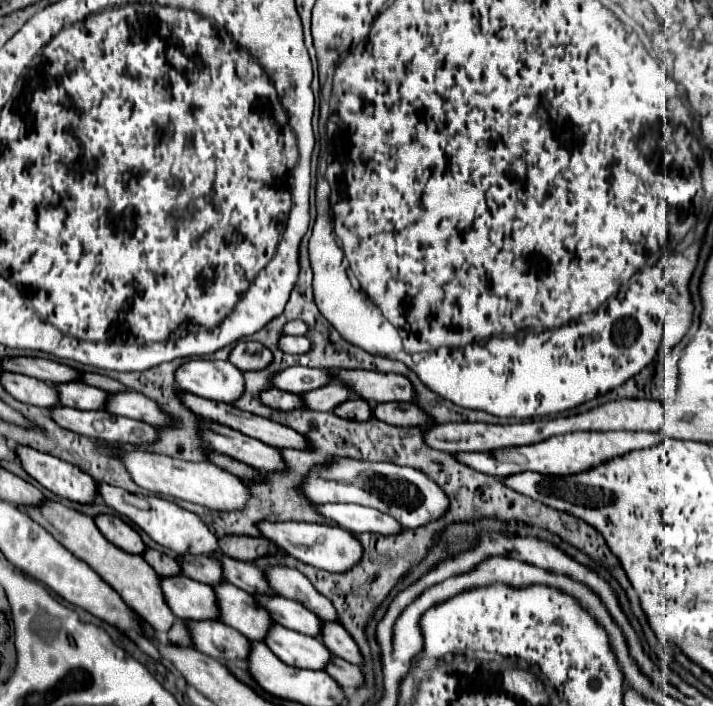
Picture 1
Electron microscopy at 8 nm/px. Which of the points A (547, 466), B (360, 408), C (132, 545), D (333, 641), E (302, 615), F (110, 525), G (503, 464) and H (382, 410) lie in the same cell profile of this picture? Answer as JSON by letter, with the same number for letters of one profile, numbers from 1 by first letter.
{"A":1,"B":2,"C":3,"D":4,"E":5,"F":3,"G":1,"H":6}

